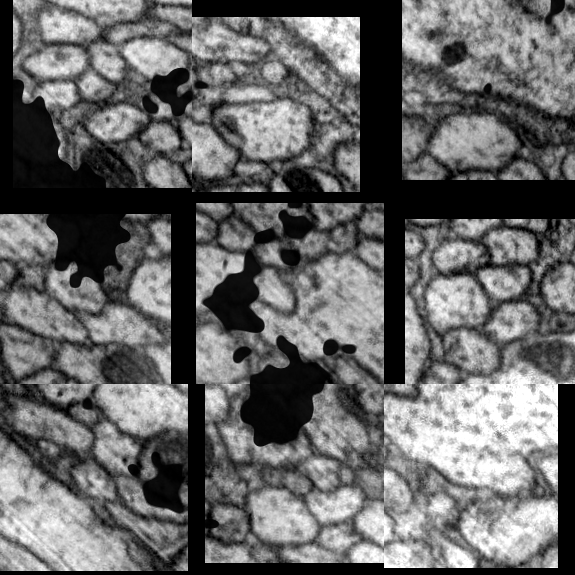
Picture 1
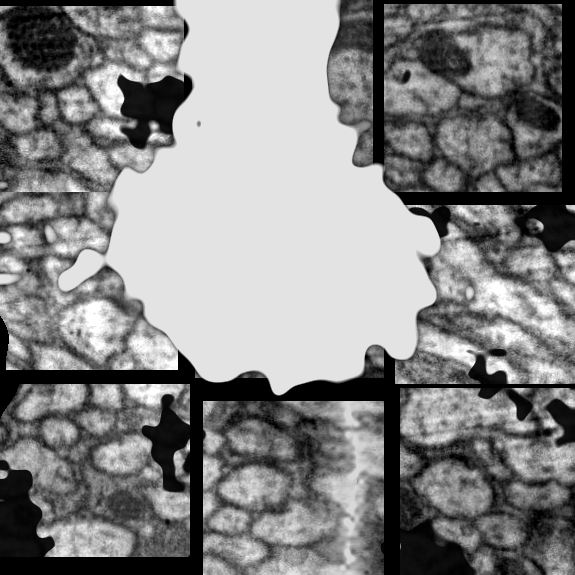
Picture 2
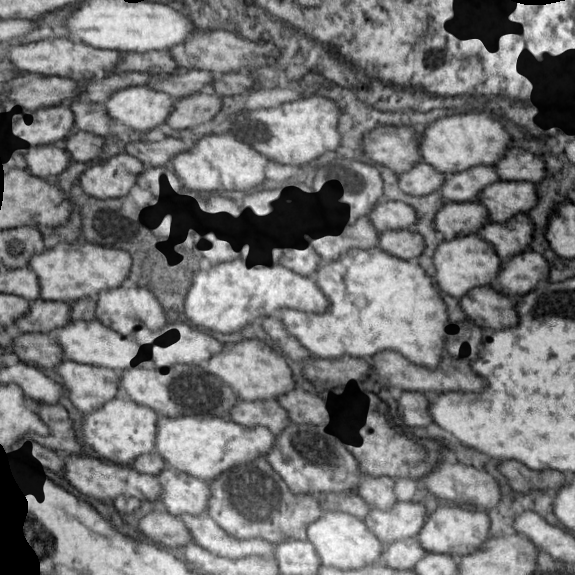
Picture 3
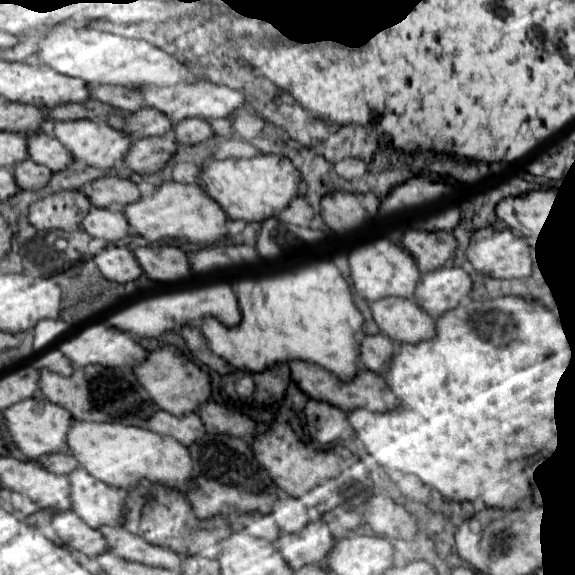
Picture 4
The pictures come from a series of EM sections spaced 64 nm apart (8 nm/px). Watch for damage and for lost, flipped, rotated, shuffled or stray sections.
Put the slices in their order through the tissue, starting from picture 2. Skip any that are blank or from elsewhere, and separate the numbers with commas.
2, 3, 1, 4

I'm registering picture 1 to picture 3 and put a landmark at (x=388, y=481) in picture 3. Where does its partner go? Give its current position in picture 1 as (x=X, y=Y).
(x=328, y=460)

